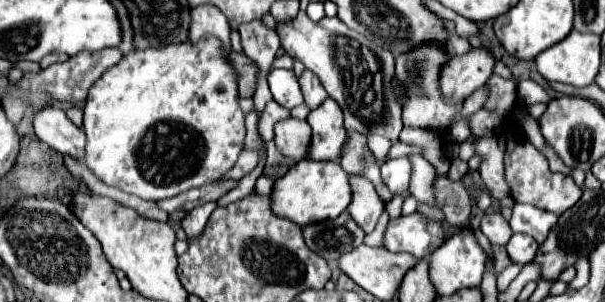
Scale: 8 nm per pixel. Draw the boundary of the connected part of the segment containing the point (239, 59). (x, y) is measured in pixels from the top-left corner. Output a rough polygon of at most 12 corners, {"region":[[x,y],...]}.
{"region":[[232,53],[240,71],[240,97],[256,91],[258,67],[244,53]]}

